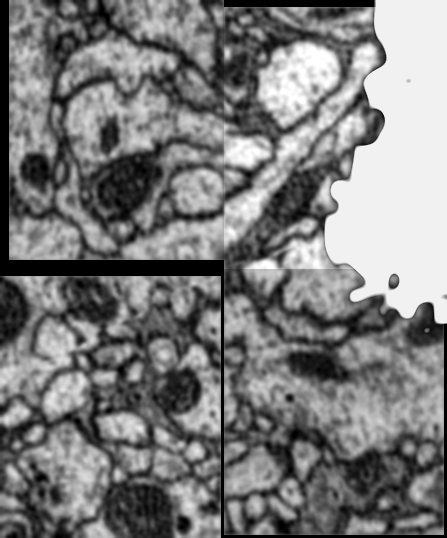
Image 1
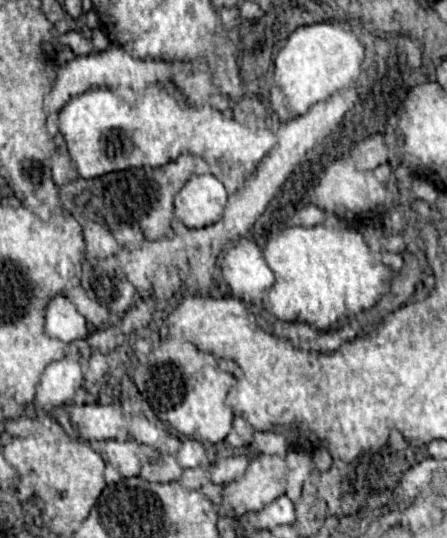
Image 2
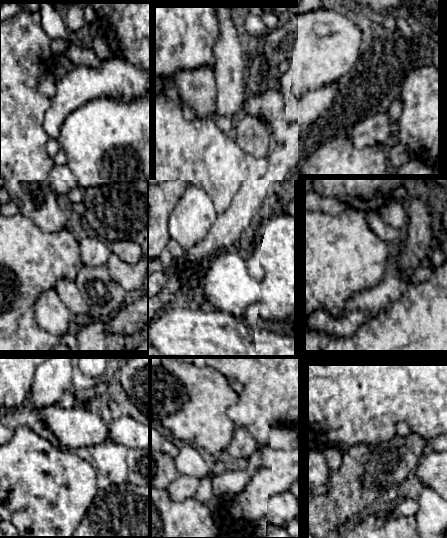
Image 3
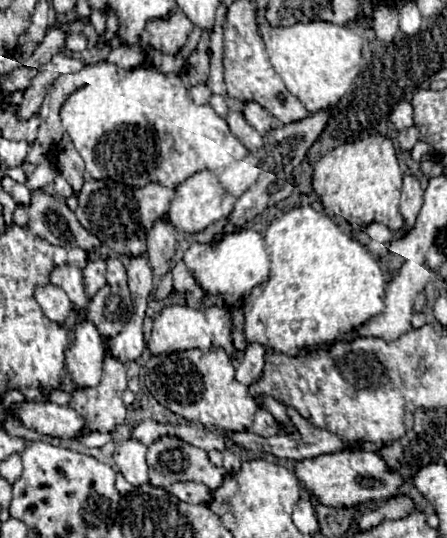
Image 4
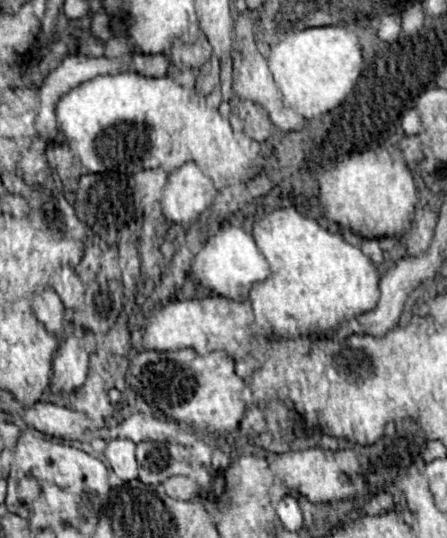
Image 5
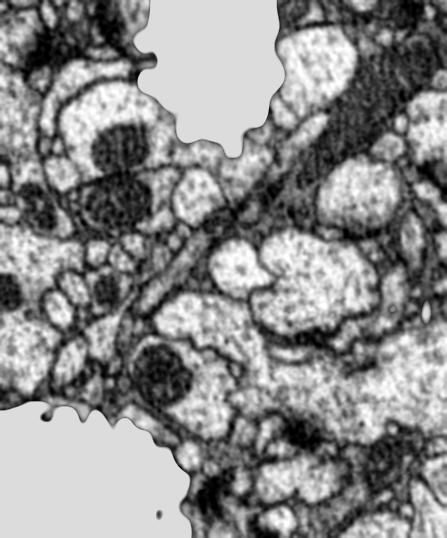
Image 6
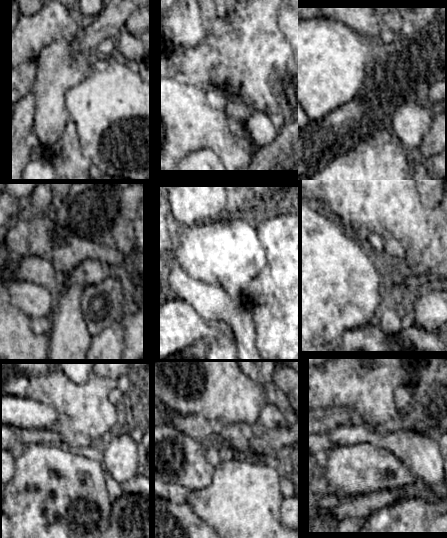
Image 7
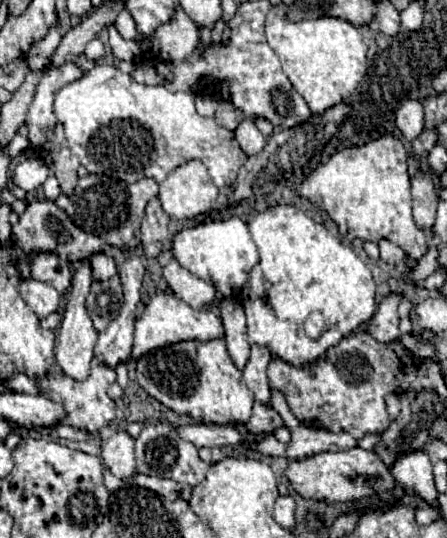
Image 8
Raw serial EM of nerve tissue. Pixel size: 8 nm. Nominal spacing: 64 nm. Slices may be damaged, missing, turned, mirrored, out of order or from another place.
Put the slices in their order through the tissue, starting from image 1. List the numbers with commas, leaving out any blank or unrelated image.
1, 2, 3, 6, 5, 4, 8, 7

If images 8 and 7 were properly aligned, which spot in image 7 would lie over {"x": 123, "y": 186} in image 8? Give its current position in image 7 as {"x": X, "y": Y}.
{"x": 117, "y": 190}

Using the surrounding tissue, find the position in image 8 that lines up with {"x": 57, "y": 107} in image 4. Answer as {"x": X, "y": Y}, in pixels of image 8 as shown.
{"x": 51, "y": 102}

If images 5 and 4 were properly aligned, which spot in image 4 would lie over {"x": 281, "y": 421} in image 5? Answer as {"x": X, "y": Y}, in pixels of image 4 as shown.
{"x": 286, "y": 426}

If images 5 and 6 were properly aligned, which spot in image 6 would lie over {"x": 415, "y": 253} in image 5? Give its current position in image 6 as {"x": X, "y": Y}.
{"x": 410, "y": 249}

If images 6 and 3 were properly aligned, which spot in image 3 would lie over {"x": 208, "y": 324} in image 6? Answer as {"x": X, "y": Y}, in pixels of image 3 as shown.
{"x": 200, "y": 340}

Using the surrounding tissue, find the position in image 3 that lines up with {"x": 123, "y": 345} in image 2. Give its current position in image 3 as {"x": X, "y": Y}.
{"x": 112, "y": 343}

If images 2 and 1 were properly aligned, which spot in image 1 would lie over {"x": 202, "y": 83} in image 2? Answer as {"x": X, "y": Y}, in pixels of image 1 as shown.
{"x": 194, "y": 76}

